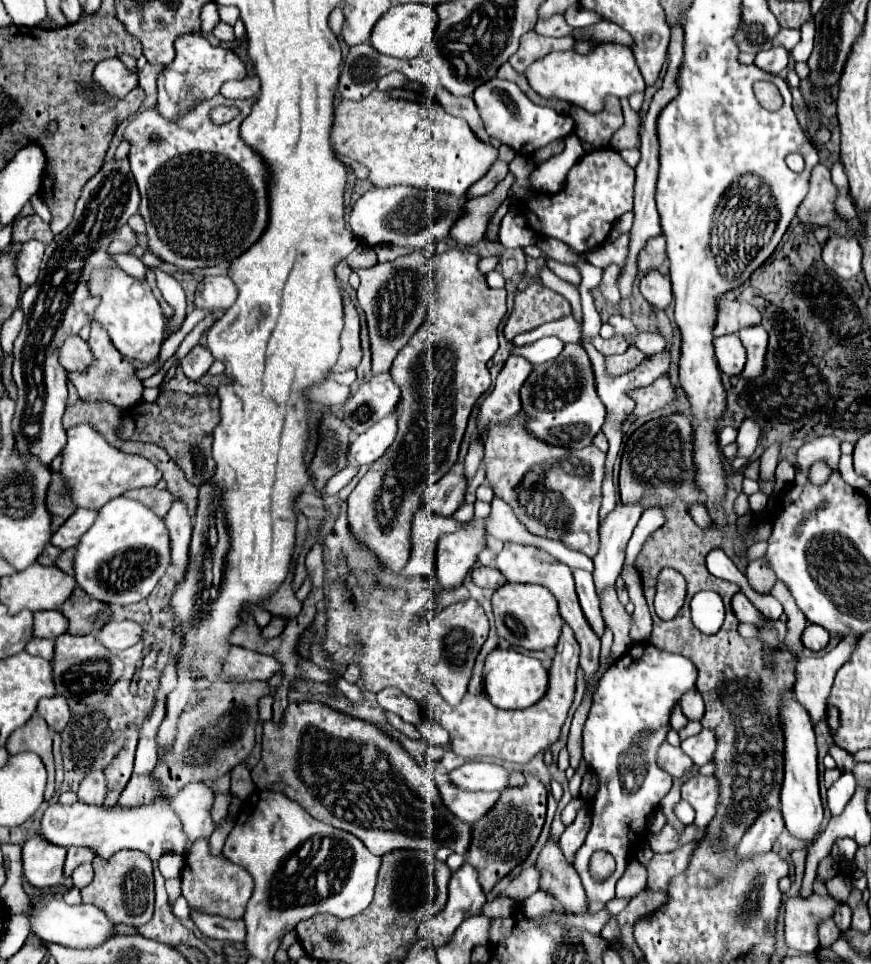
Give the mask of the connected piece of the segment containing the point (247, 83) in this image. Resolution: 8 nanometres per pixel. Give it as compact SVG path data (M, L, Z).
M250 76L250 78L244 78L244 80L232 80L232 82L226 82L220 92L226 98L250 98L250 96L258 96L258 92L260 92L260 80L258 80L258 76Z

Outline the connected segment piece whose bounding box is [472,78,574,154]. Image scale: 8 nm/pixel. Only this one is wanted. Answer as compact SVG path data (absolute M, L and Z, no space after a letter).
M492 78L486 84L478 86L472 96L474 96L474 102L484 120L486 132L490 136L498 138L502 144L510 146L518 154L534 152L554 140L566 138L574 130L574 120L570 116L564 116L552 108L534 104L514 82Z

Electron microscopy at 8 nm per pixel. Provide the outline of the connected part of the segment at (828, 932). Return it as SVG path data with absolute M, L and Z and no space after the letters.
M826 920L820 924L820 946L822 948L832 946L838 940L838 936L840 936L840 930L834 924L834 920Z

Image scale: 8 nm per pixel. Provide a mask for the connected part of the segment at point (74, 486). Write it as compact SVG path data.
M76 424L66 430L68 444L64 448L64 462L60 474L68 486L70 498L76 508L100 510L108 500L122 496L128 490L156 486L162 478L162 472L146 458L126 454L110 446L90 424Z

